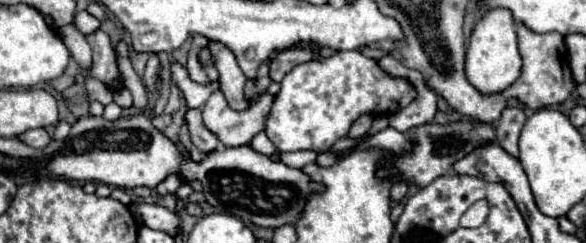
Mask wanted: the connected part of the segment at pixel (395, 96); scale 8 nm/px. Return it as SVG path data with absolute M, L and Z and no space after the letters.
M337 51L335 55L331 55L323 61L309 61L309 63L295 65L283 77L281 89L275 95L273 107L271 107L267 123L265 123L265 133L279 151L301 151L301 149L325 151L325 149L331 149L335 145L335 141L347 137L349 127L361 115L389 117L395 111L407 107L415 99L415 95L417 95L417 91L413 89L413 85L407 79L385 73L375 59L365 57L361 51Z

